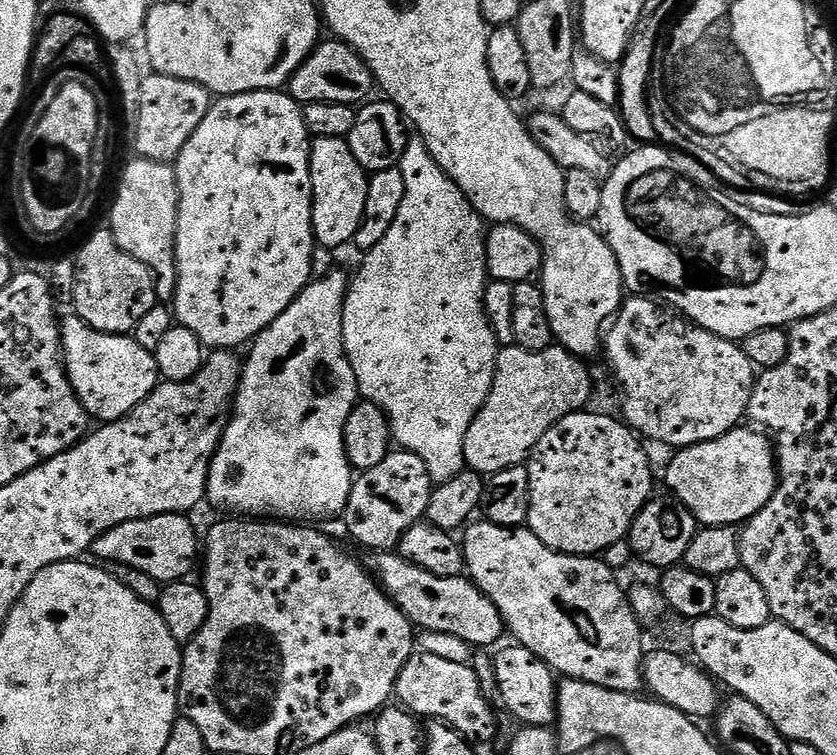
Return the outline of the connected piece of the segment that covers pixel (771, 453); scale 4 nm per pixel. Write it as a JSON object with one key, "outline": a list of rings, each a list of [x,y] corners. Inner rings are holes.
{"outline":[[[737,426],[717,440],[679,449],[664,472],[673,497],[705,528],[740,526],[776,493],[778,465],[775,447],[763,431]]]}

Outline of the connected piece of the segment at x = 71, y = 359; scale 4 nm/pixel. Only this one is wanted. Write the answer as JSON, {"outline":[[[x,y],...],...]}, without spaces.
{"outline":[[[75,314],[63,317],[60,350],[70,386],[74,386],[74,394],[78,394],[89,417],[96,422],[111,422],[129,416],[162,380],[154,353],[138,346],[135,338],[94,330]]]}

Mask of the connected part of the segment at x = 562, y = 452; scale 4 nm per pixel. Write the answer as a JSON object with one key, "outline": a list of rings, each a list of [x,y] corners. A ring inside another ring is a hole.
{"outline":[[[581,410],[571,412],[569,416],[563,416],[559,422],[551,428],[538,442],[538,446],[532,451],[526,467],[530,474],[530,510],[528,511],[527,527],[547,548],[552,548],[555,552],[565,552],[568,556],[596,556],[603,554],[608,547],[614,546],[619,540],[625,539],[632,529],[634,518],[643,509],[649,500],[653,499],[652,492],[652,464],[648,461],[648,456],[644,453],[641,437],[636,434],[623,419],[612,416],[603,416],[600,412],[593,410]]]}

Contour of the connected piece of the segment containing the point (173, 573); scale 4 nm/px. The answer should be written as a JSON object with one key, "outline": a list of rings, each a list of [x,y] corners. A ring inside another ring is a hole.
{"outline":[[[171,512],[122,522],[101,534],[92,544],[91,551],[96,552],[97,561],[122,562],[126,566],[134,566],[134,570],[142,570],[142,574],[150,574],[150,578],[162,586],[173,584],[193,575],[192,567],[195,564],[197,567],[198,553],[202,548],[201,537],[200,540],[196,537],[196,528],[188,519],[187,515]]]}

